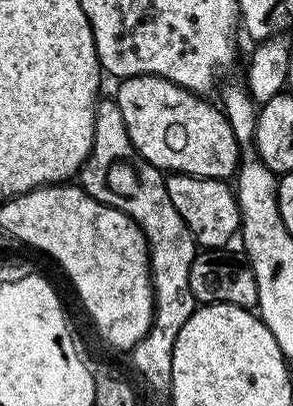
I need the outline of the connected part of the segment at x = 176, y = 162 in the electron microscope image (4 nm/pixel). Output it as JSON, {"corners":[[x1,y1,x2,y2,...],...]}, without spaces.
{"corners":[[132,76,117,83,116,101,120,116,124,116,124,128,128,128,128,140,144,160,148,160,157,170,175,174,190,174,193,178,217,178,230,180,235,177,240,165,240,147,225,113,214,106,203,95,180,88,160,76]]}

